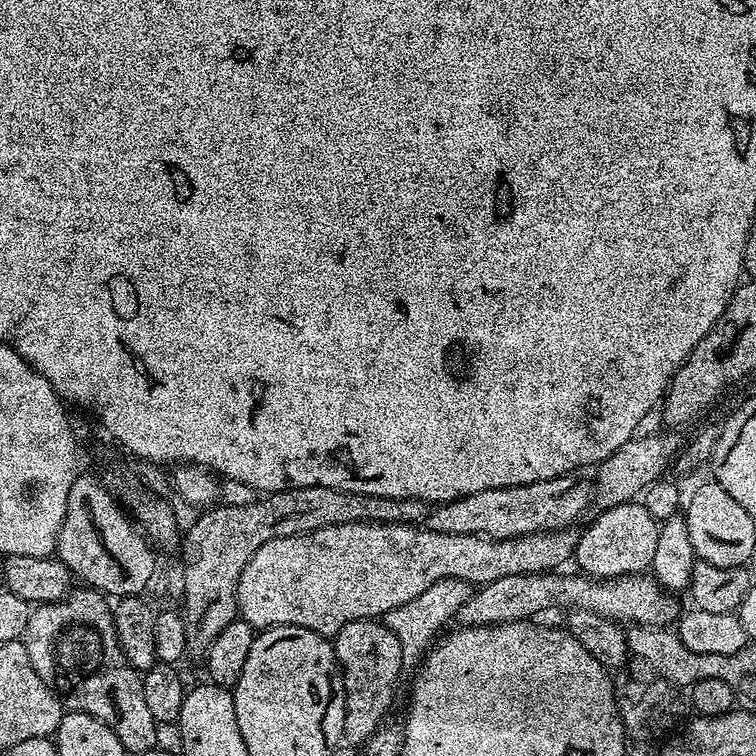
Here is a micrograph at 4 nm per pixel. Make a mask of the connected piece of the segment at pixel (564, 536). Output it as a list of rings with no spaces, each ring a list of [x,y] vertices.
[[[339,524],[338,526],[326,526],[322,530],[314,530],[310,534],[298,534],[290,538],[274,538],[266,542],[250,558],[246,570],[242,570],[240,585],[236,591],[236,603],[238,605],[238,616],[247,622],[254,630],[266,628],[277,628],[278,626],[302,626],[306,630],[314,630],[325,638],[334,638],[346,626],[355,620],[371,620],[373,618],[383,618],[388,611],[395,607],[402,606],[403,603],[410,602],[412,598],[432,586],[440,579],[462,579],[468,584],[479,586],[498,582],[498,578],[510,578],[514,574],[531,576],[533,574],[543,574],[553,570],[560,570],[564,563],[571,561],[576,554],[576,544],[580,541],[580,532],[575,527],[554,530],[553,532],[535,532],[529,536],[517,536],[514,540],[490,540],[487,536],[467,536],[466,534],[442,534],[441,532],[431,532],[427,526],[417,526],[415,524]]]

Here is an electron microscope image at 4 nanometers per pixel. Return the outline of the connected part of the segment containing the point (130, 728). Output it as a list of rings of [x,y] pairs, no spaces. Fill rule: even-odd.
[[[81,587],[68,593],[64,599],[53,604],[41,604],[33,607],[32,617],[22,637],[26,646],[26,654],[30,658],[30,666],[60,697],[63,707],[73,712],[85,712],[98,718],[122,742],[125,753],[143,754],[156,747],[156,726],[154,714],[146,707],[146,694],[142,694],[144,685],[141,673],[126,662],[126,654],[122,654],[122,646],[118,646],[118,634],[114,630],[112,604],[101,593],[87,587]]]

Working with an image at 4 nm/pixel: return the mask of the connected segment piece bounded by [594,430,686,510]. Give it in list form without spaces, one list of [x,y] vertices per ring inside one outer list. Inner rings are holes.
[[[663,430],[657,436],[637,435],[628,440],[610,458],[606,458],[595,469],[594,504],[597,509],[613,508],[619,504],[635,501],[649,484],[661,479],[664,472],[679,457],[685,443],[685,437],[676,430]]]

